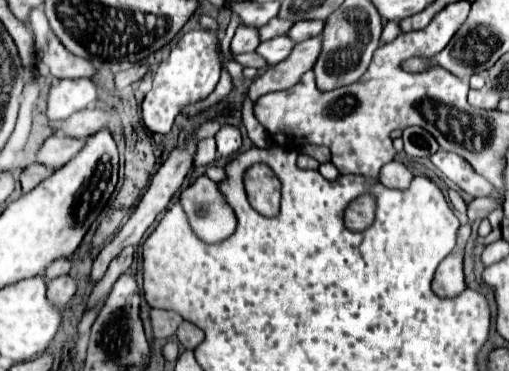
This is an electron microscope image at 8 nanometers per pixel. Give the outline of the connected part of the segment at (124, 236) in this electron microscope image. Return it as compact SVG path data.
M190 143L190 147L178 147L178 149L174 149L174 151L170 153L170 157L162 163L162 167L158 169L158 173L152 177L148 191L142 195L140 203L136 205L134 213L130 215L128 223L118 231L118 235L116 235L110 243L106 243L106 247L104 247L104 249L100 251L100 255L96 257L96 261L94 261L94 269L92 269L92 277L90 277L94 283L96 283L98 279L102 279L104 271L108 269L108 263L110 263L110 261L112 261L112 259L114 259L124 247L128 247L128 245L138 245L138 243L140 243L142 235L144 235L146 229L154 223L156 215L162 213L162 211L168 207L170 199L172 199L174 193L182 187L182 183L184 183L184 179L186 179L186 175L188 175L188 171L190 171L190 167L192 167L194 151L196 151L196 145L194 145L194 143Z

